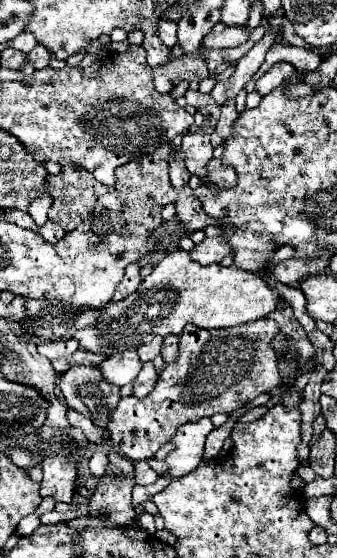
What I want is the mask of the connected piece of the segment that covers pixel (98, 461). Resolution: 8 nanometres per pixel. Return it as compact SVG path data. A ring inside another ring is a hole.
M96 453L92 459L90 459L90 471L96 479L104 477L106 473L106 467L108 467L108 459L102 455L102 453Z

